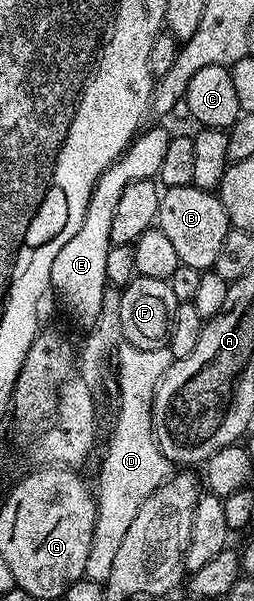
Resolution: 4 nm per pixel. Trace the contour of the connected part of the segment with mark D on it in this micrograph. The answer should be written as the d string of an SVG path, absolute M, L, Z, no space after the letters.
M126 342L120 343L118 348L114 356L116 355L115 360L119 363L119 409L115 412L115 425L111 428L111 437L107 440L103 461L99 464L95 529L87 563L87 572L91 574L105 574L110 570L113 566L113 557L116 556L117 549L129 531L133 518L137 518L137 510L141 510L145 498L149 498L149 494L153 494L153 490L160 488L173 474L173 465L165 458L153 430L153 398L161 378L171 365L171 349L164 346L157 350L137 350L137 346Z

